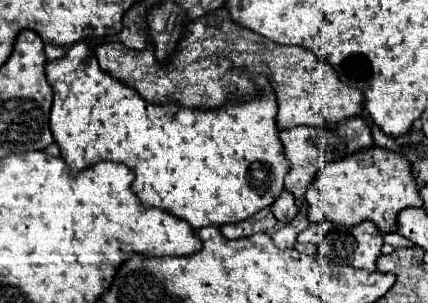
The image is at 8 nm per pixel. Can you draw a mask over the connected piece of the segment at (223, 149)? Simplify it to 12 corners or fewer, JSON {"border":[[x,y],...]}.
{"border":[[73,44],[47,64],[73,174],[109,160],[195,230],[289,170],[265,76],[219,110],[151,104]]}

